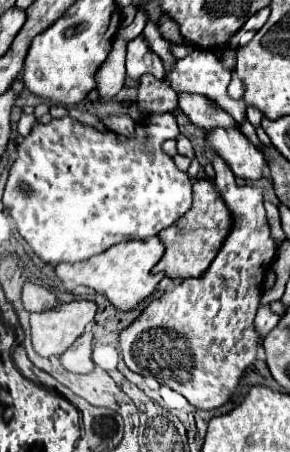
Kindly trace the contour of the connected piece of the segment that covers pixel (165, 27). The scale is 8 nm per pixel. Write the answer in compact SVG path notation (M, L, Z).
M168 16L160 18L160 32L172 44L186 44L186 40L182 38L182 34L178 30L178 24L172 18L168 18Z

